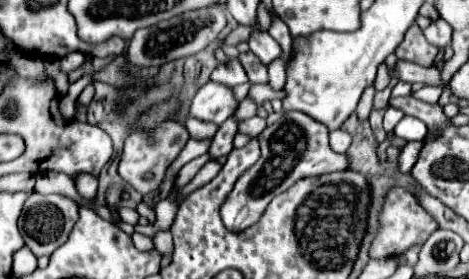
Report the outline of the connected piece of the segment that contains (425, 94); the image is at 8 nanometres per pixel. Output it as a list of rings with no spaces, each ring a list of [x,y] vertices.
[[[422,86],[420,90],[414,92],[414,96],[416,96],[418,100],[428,102],[428,104],[436,104],[438,98],[440,98],[440,94],[442,94],[442,88],[426,88],[426,86]]]

